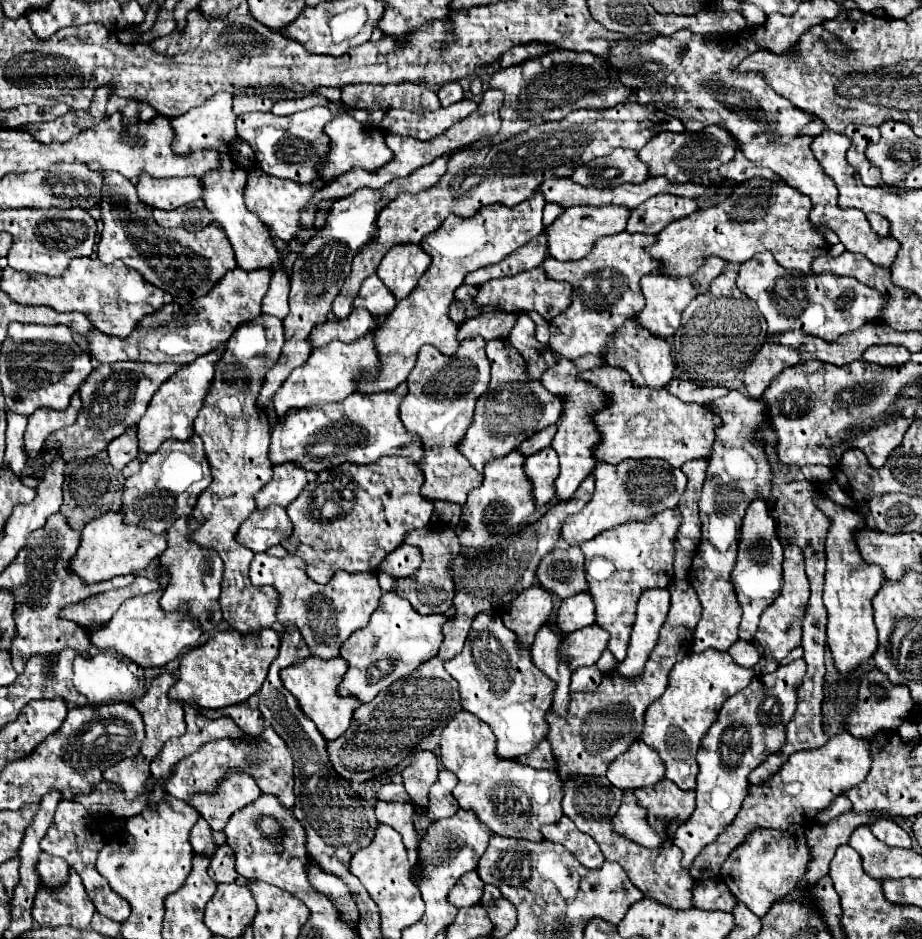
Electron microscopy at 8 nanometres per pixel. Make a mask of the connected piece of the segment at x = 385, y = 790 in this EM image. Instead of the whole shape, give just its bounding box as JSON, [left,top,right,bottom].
[376,782,416,806]

